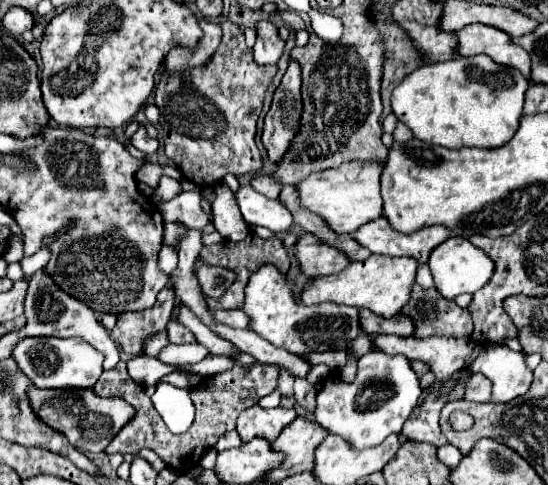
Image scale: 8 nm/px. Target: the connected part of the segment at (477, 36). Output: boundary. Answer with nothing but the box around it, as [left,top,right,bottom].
[458,26,530,80]

